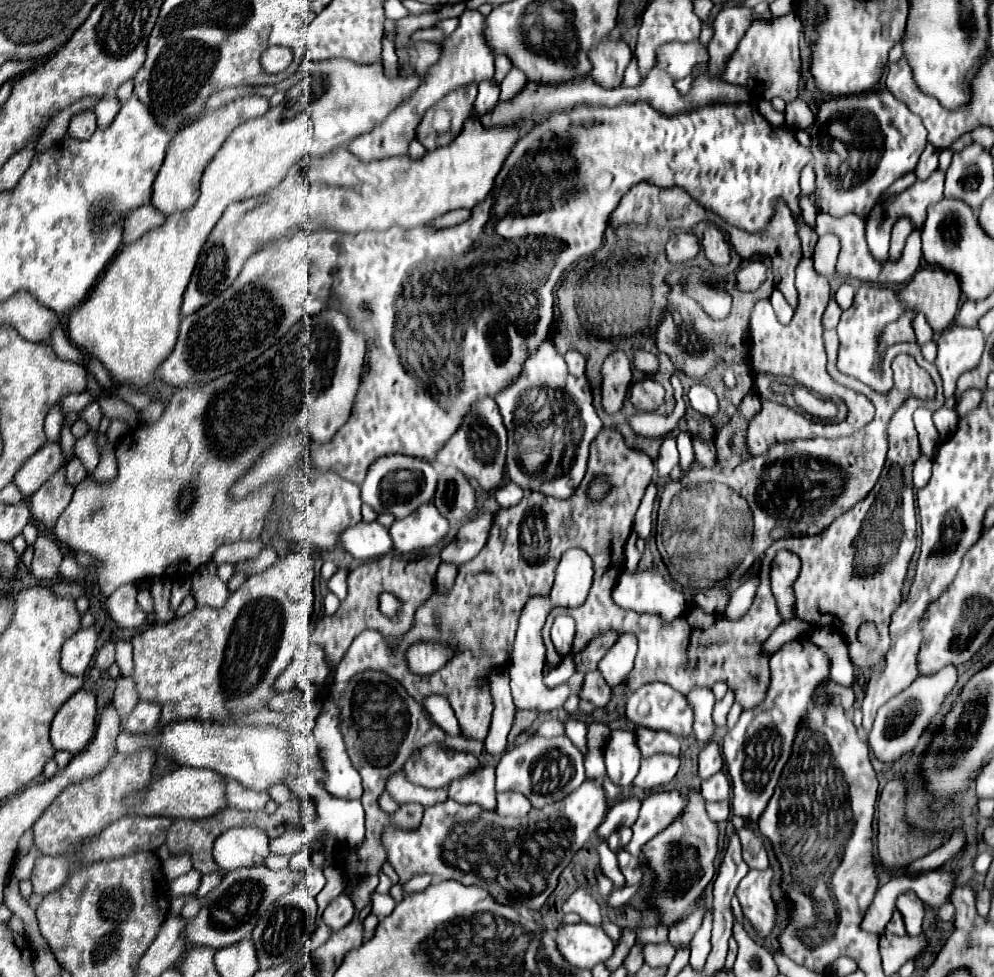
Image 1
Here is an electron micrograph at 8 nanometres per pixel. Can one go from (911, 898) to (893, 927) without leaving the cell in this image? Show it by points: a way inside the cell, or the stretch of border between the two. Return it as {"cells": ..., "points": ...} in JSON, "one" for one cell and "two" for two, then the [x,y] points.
{"cells":"two","points":[[895,910],[897,910],[903,916],[903,921],[907,930],[907,935]]}

